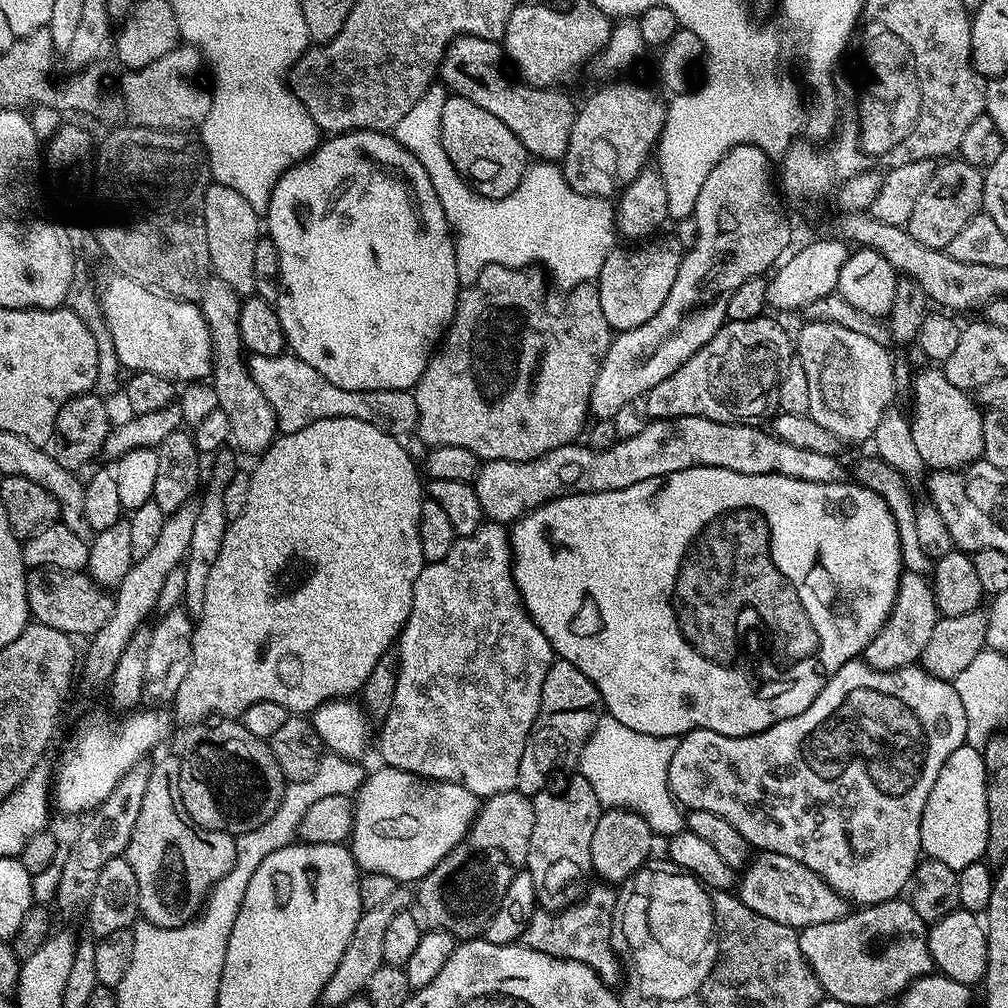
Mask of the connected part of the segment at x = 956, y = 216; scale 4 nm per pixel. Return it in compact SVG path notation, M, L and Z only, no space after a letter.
M948 158L933 171L930 182L926 182L926 190L918 194L906 227L908 233L916 236L918 242L922 242L922 246L944 250L962 231L962 226L970 222L970 218L981 215L983 206L984 172L970 166L970 162L965 160Z

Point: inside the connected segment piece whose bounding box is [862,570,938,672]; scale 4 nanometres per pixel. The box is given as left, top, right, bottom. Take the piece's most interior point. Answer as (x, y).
(900, 644)

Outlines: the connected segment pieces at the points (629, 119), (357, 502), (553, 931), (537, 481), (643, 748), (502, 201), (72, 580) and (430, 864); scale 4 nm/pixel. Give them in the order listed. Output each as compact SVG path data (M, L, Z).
M608 84L605 88L598 89L584 105L582 103L579 105L576 114L576 121L570 130L570 142L568 143L568 149L566 150L566 154L562 161L562 169L566 182L568 182L574 190L580 191L584 195L596 195L612 198L623 192L635 176L638 176L641 172L645 171L647 164L644 163L647 162L648 156L650 160L650 157L653 155L654 149L659 141L660 135L662 134L662 130L664 129L665 111L665 101L663 99L660 101L659 98L656 97L648 88L635 88L632 84Z
M322 418L318 422L310 422L310 426L302 426L302 430L294 430L293 432L277 435L272 445L255 461L255 464L257 463L256 469L251 469L250 472L252 481L250 482L250 495L246 497L246 510L242 510L242 514L238 514L238 518L229 523L226 534L222 538L222 550L218 550L218 554L209 563L212 565L209 566L208 577L204 580L204 601L200 604L200 620L198 616L192 629L192 661L190 662L190 670L186 670L186 678L182 678L182 686L178 686L176 699L170 705L177 725L191 726L193 724L202 724L207 721L209 716L240 718L243 717L244 712L250 706L254 706L258 702L274 702L278 706L282 706L285 713L288 714L311 714L330 700L352 698L355 692L357 695L363 689L366 678L370 678L370 674L374 670L374 666L378 666L382 654L386 654L399 641L400 634L404 630L404 623L410 618L410 610L414 602L414 582L418 582L418 574L426 563L422 554L422 542L420 541L422 476L418 471L417 461L415 464L412 461L411 454L400 444L403 443L397 437L392 436L388 432L378 430L378 426L370 426L370 422L358 422L358 418Z
M596 882L584 897L581 895L575 902L561 907L555 914L548 910L536 911L532 921L526 926L522 937L523 943L559 960L582 962L590 966L590 970L594 970L594 974L598 974L598 978L604 984L619 985L622 980L622 961L612 949L616 894L615 887L604 882Z
M679 416L673 420L652 418L639 434L620 438L608 449L594 449L573 442L521 464L509 460L483 461L474 487L485 517L508 526L559 496L626 490L638 482L666 477L694 466L722 466L724 470L738 470L738 474L786 474L786 478L802 478L806 482L845 479L846 474L840 469L836 456L790 446L790 442L782 442L771 431L764 429L763 432L756 427L760 426L752 422L727 424L697 416Z
M604 714L582 750L578 772L590 786L594 786L594 794L598 794L605 809L622 808L636 812L657 837L671 838L686 828L685 813L668 789L668 767L677 743L675 736L642 734L630 730L630 726L622 726L618 718Z
M408 120L398 122L394 135L399 144L406 146L406 150L410 150L410 154L414 154L414 158L422 162L430 178L430 186L434 186L434 194L438 194L438 202L442 202L442 214L446 214L446 222L454 237L456 265L461 285L474 283L478 274L482 274L482 270L491 264L501 264L507 268L543 266L549 273L556 268L556 171L561 169L559 163L529 163L522 182L514 191L506 194L506 198L486 198L472 189L471 184L458 174L458 170L454 170L454 162L450 162L442 146L442 134L439 130L408 132L409 126Z
M34 568L26 575L26 602L31 619L35 623L45 624L54 630L62 630L73 638L81 638L80 636L92 638L98 630L102 630L102 626L106 626L106 622L110 622L114 614L116 597L109 589L94 582L87 571L63 572L57 568Z
M380 766L354 797L350 847L357 868L361 873L390 874L397 882L418 882L462 842L476 821L481 803L481 797L466 790L466 786L425 780L423 776Z

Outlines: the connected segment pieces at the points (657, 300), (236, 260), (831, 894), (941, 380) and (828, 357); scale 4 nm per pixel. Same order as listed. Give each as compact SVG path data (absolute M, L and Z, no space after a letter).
M652 238L647 242L637 243L635 246L624 246L628 248L621 248L616 246L610 255L606 258L605 265L602 266L602 270L598 277L598 287L600 289L600 301L602 302L602 314L606 314L608 323L613 326L619 326L621 329L627 330L638 326L642 322L650 322L650 318L654 318L654 314L658 314L658 309L662 306L662 302L666 302L666 294L670 294L670 286L674 286L674 278L678 278L678 266L682 262L684 257L685 249L680 247L679 242L675 238L668 238L668 240L656 240L660 238Z
M212 182L204 192L204 225L206 226L206 246L210 246L210 258L212 259L212 268L214 269L215 279L222 280L230 286L230 290L234 290L242 298L247 298L256 290L256 279L254 278L254 246L258 246L258 242L262 239L262 216L261 213L254 210L254 206L250 206L250 202L246 202L246 198L242 198L242 194L238 194L238 190L230 190L230 186L222 186L221 184Z
M760 852L749 859L738 880L738 895L754 914L762 914L774 922L782 922L782 926L797 930L834 922L850 911L849 901L838 895L824 877L794 858L786 858L786 854L777 852Z
M928 366L918 371L910 396L916 399L916 413L910 416L914 441L928 470L963 470L983 457L984 412L969 393L949 382L939 367Z
M807 321L805 328L794 336L794 352L798 362L806 370L806 380L810 385L810 410L812 416L823 429L830 430L841 442L847 440L871 441L882 419L882 414L894 404L897 395L894 376L894 356L888 353L885 345L866 338L866 334L857 334L854 330L846 330L846 326L838 326L834 322Z

